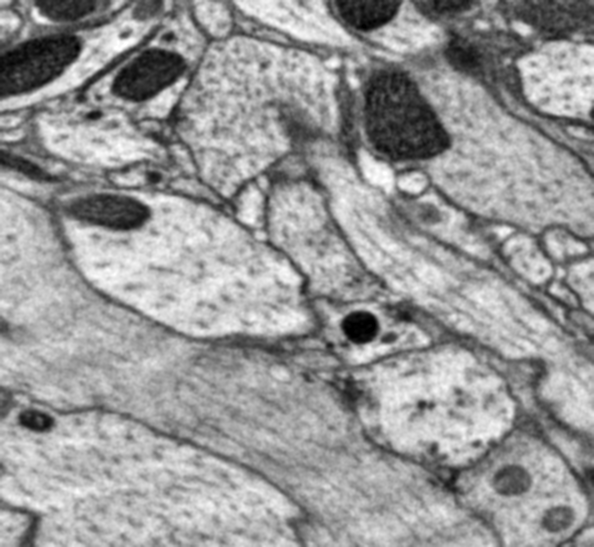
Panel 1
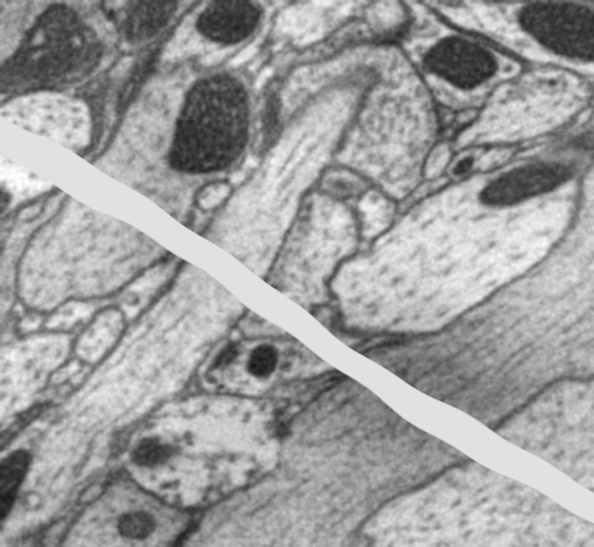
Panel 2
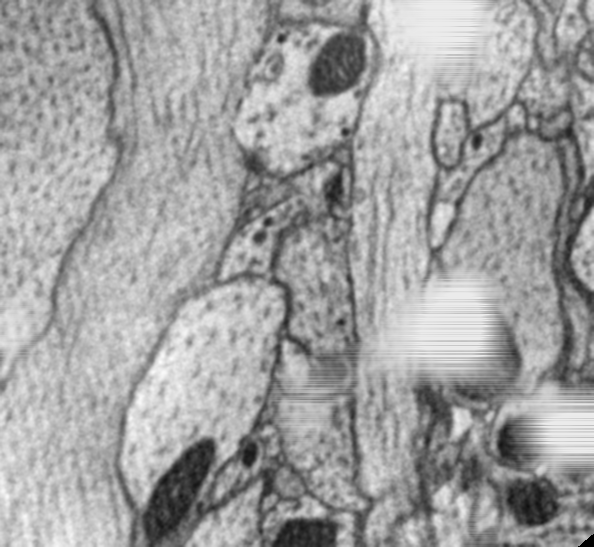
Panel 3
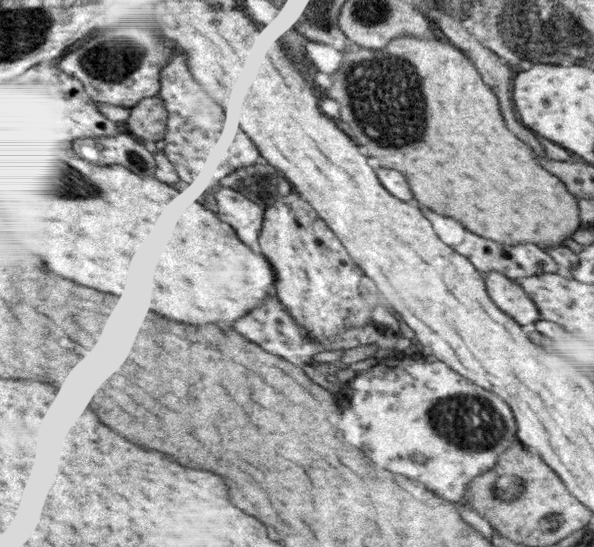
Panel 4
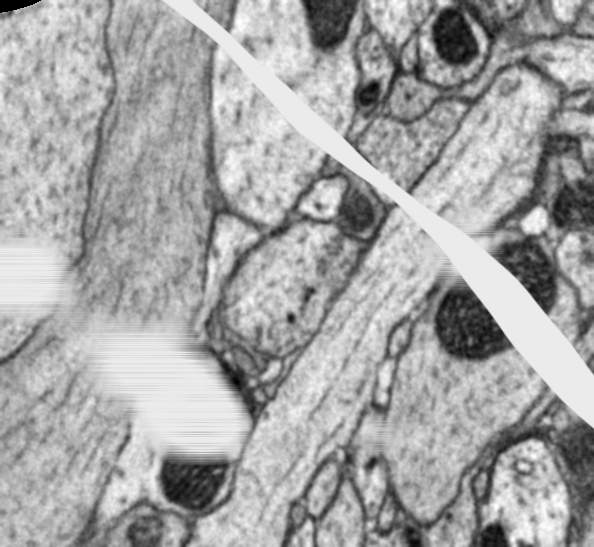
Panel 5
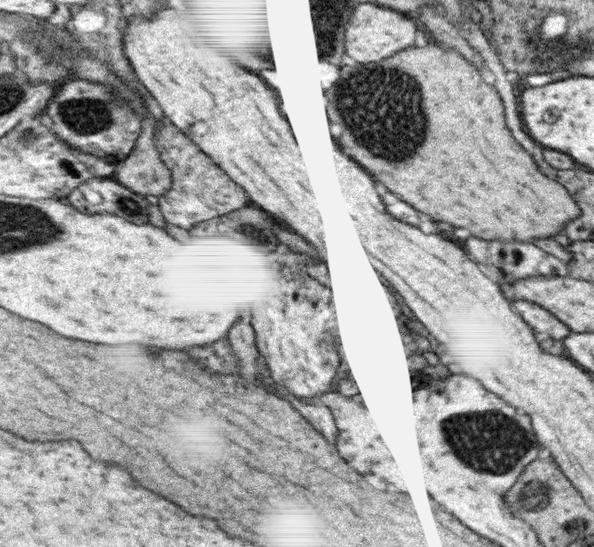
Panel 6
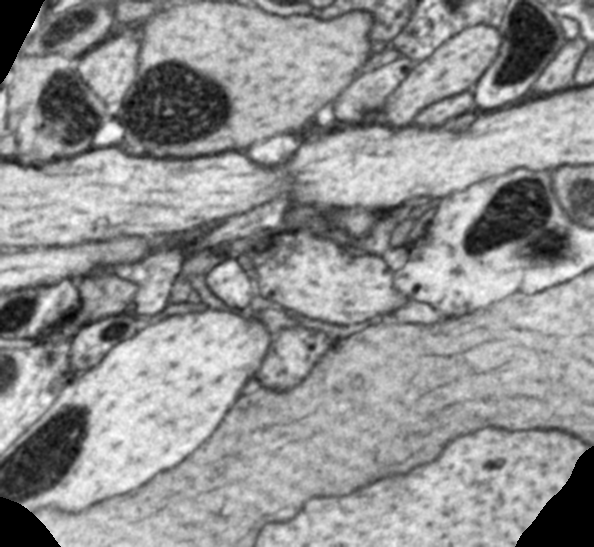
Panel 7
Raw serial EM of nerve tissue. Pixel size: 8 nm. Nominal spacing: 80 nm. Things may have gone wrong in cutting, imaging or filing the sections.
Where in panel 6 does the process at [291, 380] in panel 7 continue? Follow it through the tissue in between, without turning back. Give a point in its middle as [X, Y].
[220, 358]

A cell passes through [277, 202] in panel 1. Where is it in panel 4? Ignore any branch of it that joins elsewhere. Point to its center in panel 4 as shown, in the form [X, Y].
[327, 291]

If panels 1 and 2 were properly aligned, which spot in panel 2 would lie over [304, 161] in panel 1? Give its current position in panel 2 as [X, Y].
[316, 165]

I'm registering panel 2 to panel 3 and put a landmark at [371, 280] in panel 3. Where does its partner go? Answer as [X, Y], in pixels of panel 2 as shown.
[257, 242]

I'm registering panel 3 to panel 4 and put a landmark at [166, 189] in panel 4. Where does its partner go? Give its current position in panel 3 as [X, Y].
[259, 414]

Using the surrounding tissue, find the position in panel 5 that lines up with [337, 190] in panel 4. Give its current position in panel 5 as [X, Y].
[379, 282]

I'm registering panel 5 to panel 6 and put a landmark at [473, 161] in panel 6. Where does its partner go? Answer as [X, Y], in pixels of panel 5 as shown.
[459, 407]

